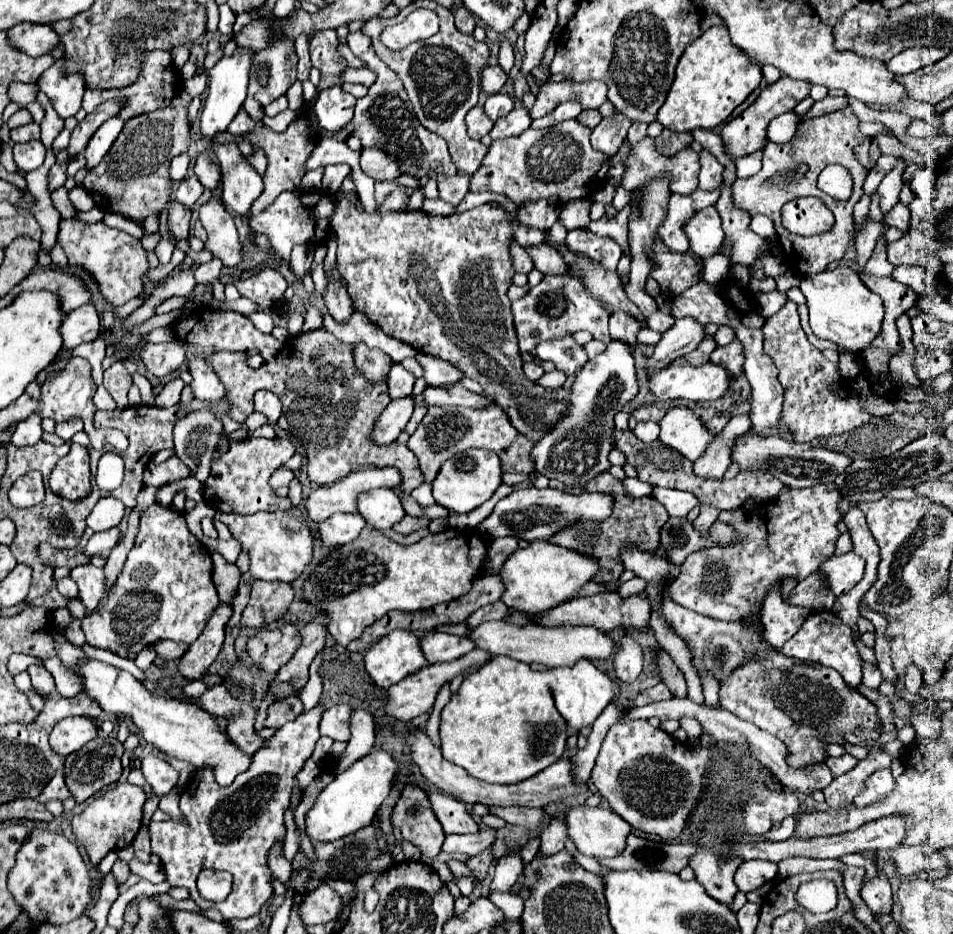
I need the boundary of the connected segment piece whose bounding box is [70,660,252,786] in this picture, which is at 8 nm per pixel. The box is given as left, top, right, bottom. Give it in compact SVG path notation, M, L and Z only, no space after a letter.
M80 660L76 666L70 666L70 670L82 678L82 690L106 712L106 716L124 716L132 722L142 740L166 756L184 760L198 770L214 770L214 780L222 786L230 786L240 772L246 772L250 768L252 754L238 750L226 730L218 728L212 714L196 708L194 704L148 692L132 674L98 660Z

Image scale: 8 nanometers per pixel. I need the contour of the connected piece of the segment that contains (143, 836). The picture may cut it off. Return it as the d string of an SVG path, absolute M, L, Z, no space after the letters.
M142 824L140 826L140 832L136 834L136 840L134 840L134 850L136 850L136 858L142 860L142 862L148 862L150 860L150 828L148 824Z

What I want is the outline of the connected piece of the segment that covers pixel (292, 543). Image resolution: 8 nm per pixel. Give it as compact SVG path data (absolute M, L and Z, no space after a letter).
M292 508L288 512L256 512L250 516L216 512L214 518L224 522L232 536L240 540L242 552L248 552L250 556L250 576L256 580L260 578L266 582L292 582L312 562L312 534L298 508Z

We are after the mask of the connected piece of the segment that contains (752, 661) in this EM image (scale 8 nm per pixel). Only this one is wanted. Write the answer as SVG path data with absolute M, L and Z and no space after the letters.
M772 647L766 648L764 654L750 656L747 662L740 664L740 668L736 668L734 672L730 672L720 680L720 706L740 716L742 720L756 724L760 730L780 738L790 750L788 764L794 764L794 768L804 768L808 764L826 760L826 754L824 754L826 744L820 742L822 734L854 732L854 728L858 726L876 728L880 720L874 704L858 692L848 692L838 672L832 672L832 668L824 668L822 664L792 660Z

